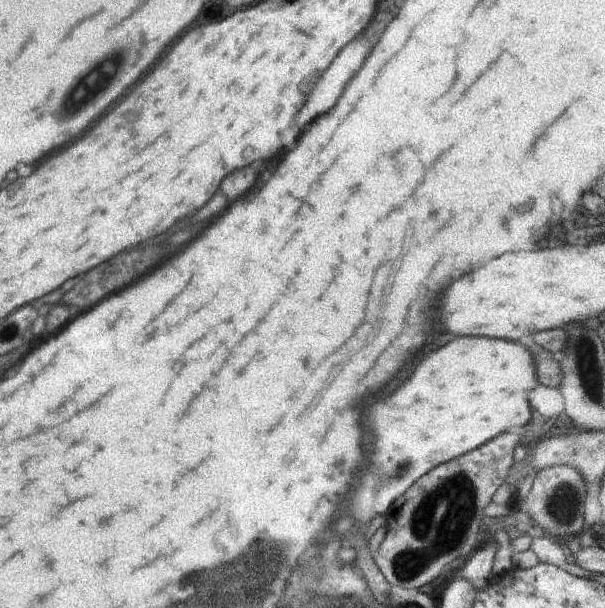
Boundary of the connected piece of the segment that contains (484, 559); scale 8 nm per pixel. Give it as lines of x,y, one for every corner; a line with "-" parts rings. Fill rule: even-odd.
491,538
486,546
477,550
475,554
472,554
466,560
462,571
464,572
464,576
466,576
466,580
476,588
477,592
486,588
490,583
492,567
499,548
500,544
494,538

